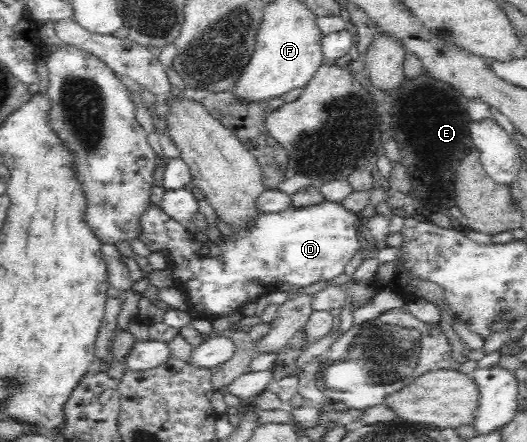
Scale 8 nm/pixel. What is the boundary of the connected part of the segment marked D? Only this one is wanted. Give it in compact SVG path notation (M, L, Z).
M183 189L164 190L161 204L149 202L139 213L136 222L136 238L153 254L161 254L167 263L167 272L173 280L171 288L183 294L187 311L192 320L211 321L227 318L238 307L245 307L247 302L255 302L262 296L273 294L283 286L309 288L311 284L327 282L343 273L345 266L353 260L360 249L357 237L357 220L360 215L345 210L338 202L325 201L309 208L284 208L279 212L257 213L252 219L232 226L232 232L222 234L211 240L197 240L194 234L186 230L185 222L192 220L198 209L198 201Z

